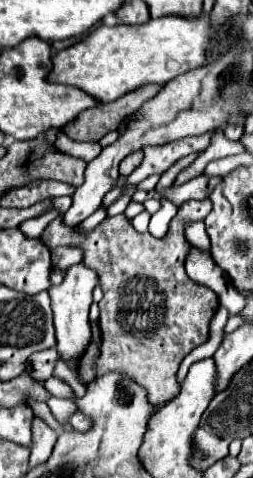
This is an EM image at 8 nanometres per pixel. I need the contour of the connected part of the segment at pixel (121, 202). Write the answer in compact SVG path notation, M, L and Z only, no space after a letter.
M214 131L202 135L202 137L186 137L180 141L172 141L168 145L160 145L160 147L148 147L144 149L144 163L138 171L134 171L130 175L130 179L126 179L124 183L124 195L118 197L110 207L108 207L108 215L118 215L124 213L124 209L128 207L128 203L132 201L132 195L138 187L140 181L144 181L148 175L152 173L162 173L166 169L170 169L178 159L194 153L194 151L204 151L208 147L208 137L212 137Z

